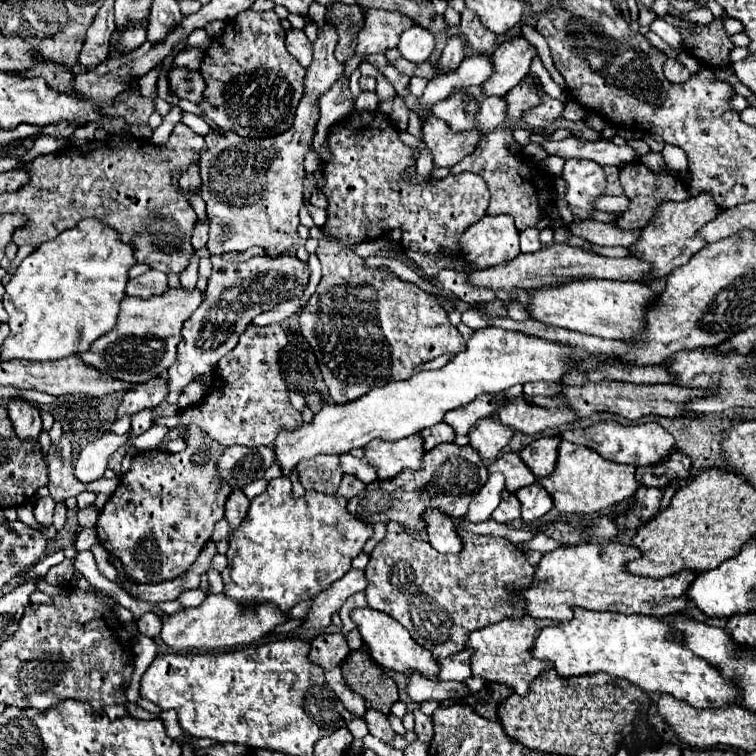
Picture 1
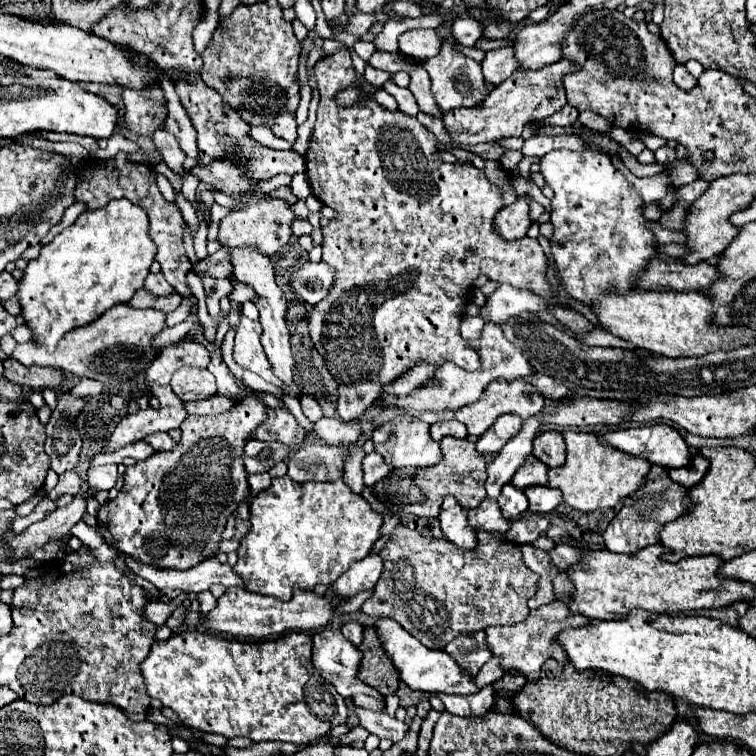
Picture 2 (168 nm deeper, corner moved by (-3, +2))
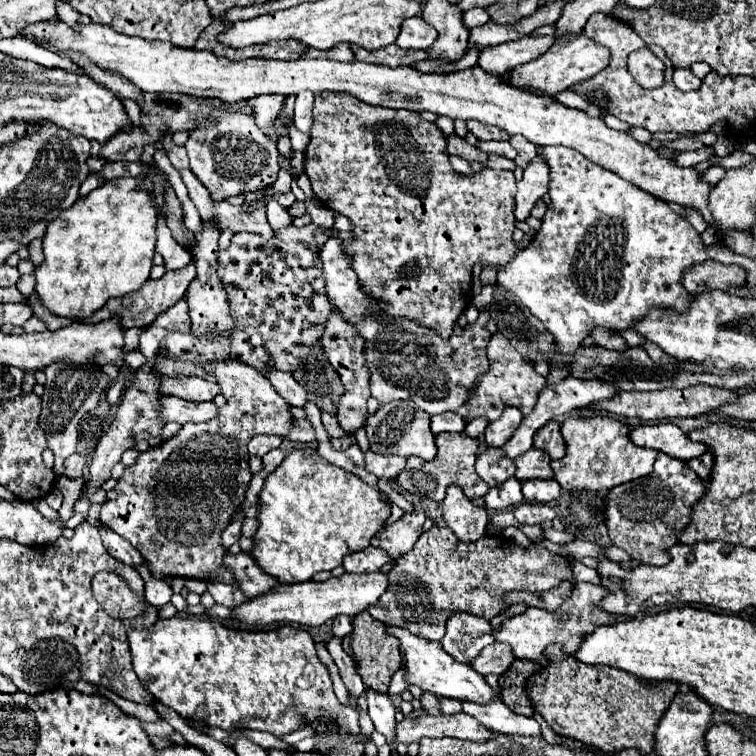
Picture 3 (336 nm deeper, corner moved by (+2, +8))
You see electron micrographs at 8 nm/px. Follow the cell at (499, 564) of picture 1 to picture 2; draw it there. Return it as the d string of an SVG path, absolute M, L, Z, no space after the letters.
M398 524L380 552L384 560L384 572L376 582L372 596L362 604L362 612L372 618L394 618L404 630L408 630L414 638L432 650L444 650L448 642L462 634L472 636L472 632L484 630L488 626L522 622L530 612L528 600L536 592L538 576L524 564L518 544L498 540L494 534L484 530L478 530L476 538L478 546L474 550L458 550L444 538L422 536L408 526Z

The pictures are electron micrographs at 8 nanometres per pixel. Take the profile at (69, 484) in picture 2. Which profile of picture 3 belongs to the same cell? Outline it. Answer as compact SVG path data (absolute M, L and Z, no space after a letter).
M71 454L71 456L65 460L65 474L67 474L69 478L79 478L79 476L83 476L85 468L87 468L87 458L81 456L81 454Z

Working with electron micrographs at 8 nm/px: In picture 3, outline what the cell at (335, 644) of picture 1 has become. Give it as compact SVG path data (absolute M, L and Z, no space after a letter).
M367 690L367 702L369 702L369 716L375 724L375 730L381 732L387 738L387 744L391 746L391 752L397 752L395 742L395 706L387 694L377 694L373 690Z

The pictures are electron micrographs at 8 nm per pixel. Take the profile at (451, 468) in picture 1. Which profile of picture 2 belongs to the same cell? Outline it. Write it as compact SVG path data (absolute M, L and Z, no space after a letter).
M444 438L440 442L442 460L436 466L430 468L396 468L392 470L384 480L376 482L372 486L378 500L388 502L388 508L394 508L394 512L408 512L414 516L426 516L436 518L440 512L440 504L444 496L454 496L464 510L478 508L480 502L486 498L484 482L486 482L486 460L476 450L476 446L468 440L458 438Z

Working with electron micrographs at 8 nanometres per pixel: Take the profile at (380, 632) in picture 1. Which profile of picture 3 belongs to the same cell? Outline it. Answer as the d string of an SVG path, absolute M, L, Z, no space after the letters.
M389 626L387 632L397 636L399 642L401 642L403 670L405 670L405 676L407 676L409 684L415 684L421 690L433 692L441 698L453 698L453 700L459 700L459 702L489 704L491 700L499 698L499 692L495 692L491 686L487 686L483 676L479 676L469 664L455 662L455 658L451 658L443 650L443 646L439 646L439 642L427 642L425 638L411 636L411 632L407 632L403 628L395 628L395 626Z

